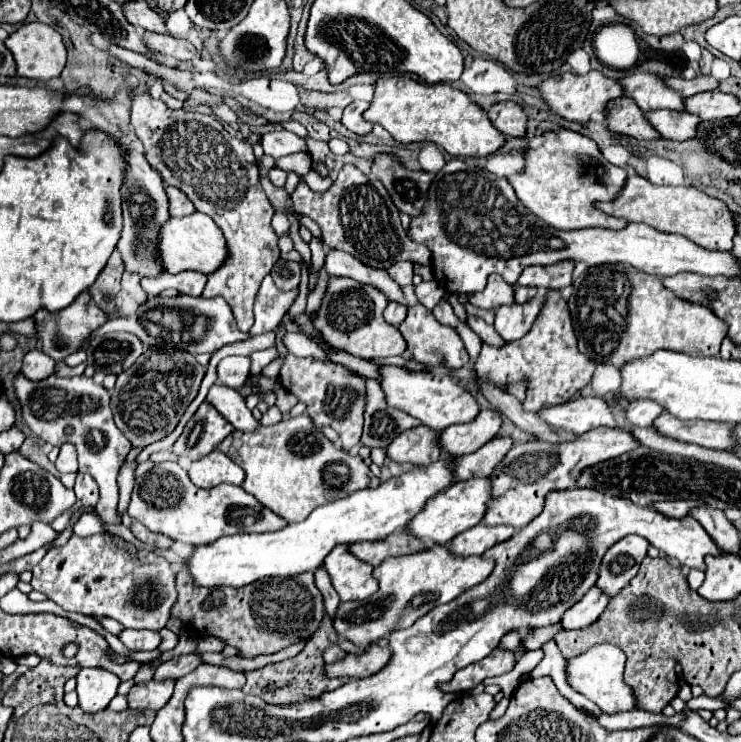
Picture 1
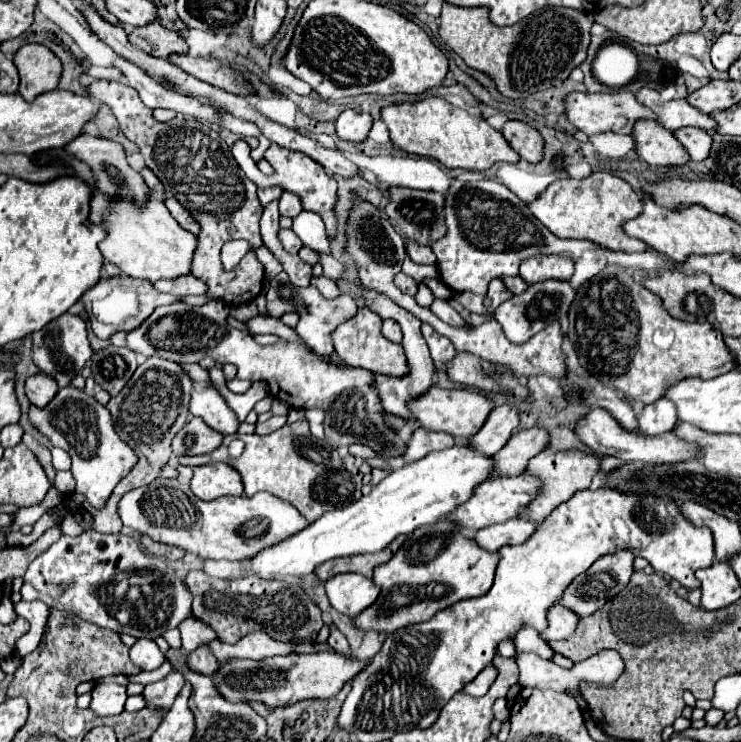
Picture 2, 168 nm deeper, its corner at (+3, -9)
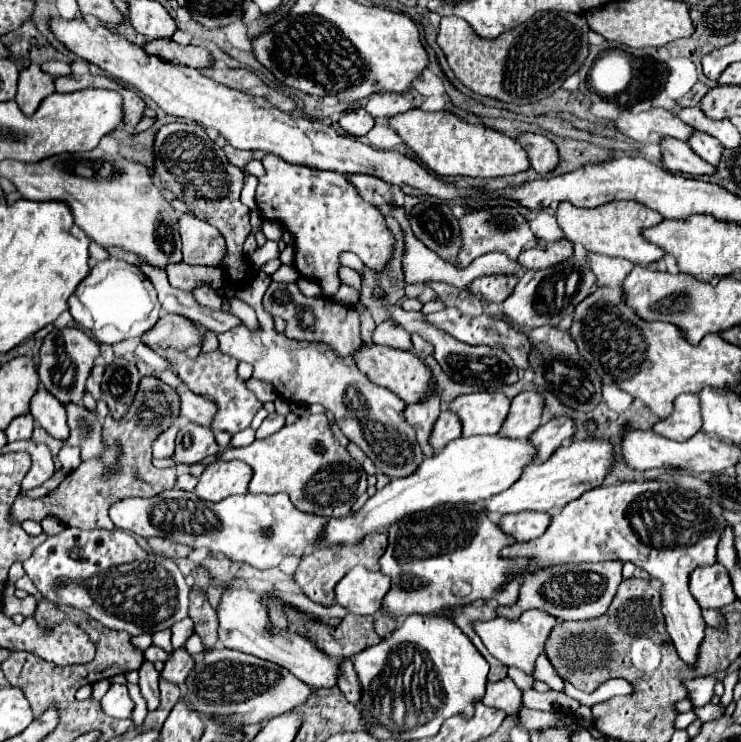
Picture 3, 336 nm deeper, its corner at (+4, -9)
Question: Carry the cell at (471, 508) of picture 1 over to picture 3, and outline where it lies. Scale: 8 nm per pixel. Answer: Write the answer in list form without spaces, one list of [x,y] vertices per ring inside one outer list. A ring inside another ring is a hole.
[[[584,439],[574,441],[566,447],[560,447],[552,453],[552,457],[544,463],[536,463],[522,471],[522,479],[510,485],[506,491],[492,495],[484,503],[484,511],[490,515],[506,515],[506,513],[520,513],[520,511],[556,511],[564,507],[568,501],[578,499],[584,491],[594,489],[602,483],[604,475],[610,471],[612,465],[612,445],[602,439]]]

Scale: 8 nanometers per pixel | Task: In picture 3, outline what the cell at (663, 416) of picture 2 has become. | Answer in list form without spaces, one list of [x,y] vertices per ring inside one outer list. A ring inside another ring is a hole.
[[[680,395],[674,401],[674,411],[670,417],[660,419],[652,425],[652,431],[656,435],[662,435],[666,439],[686,441],[690,439],[698,429],[702,427],[700,419],[700,407],[696,395]]]

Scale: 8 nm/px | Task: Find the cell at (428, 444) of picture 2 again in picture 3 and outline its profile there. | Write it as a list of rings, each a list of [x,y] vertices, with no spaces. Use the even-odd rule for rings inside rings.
[[[442,411],[442,415],[436,419],[434,427],[432,427],[432,433],[430,433],[430,447],[434,451],[442,449],[448,441],[452,439],[458,439],[462,435],[462,427],[460,427],[460,421],[456,415],[452,415],[450,411]]]

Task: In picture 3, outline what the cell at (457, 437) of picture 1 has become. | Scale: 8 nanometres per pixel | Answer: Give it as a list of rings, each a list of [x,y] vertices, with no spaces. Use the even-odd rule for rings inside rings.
[[[524,391],[516,395],[510,405],[510,415],[506,415],[506,423],[502,423],[498,435],[526,439],[540,425],[542,407],[544,399],[536,391]]]

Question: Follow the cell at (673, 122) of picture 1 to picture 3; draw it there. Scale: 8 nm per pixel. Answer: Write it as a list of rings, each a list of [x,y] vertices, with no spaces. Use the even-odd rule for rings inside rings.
[[[692,131],[690,139],[688,139],[688,145],[696,151],[696,155],[700,155],[706,163],[710,165],[716,165],[720,161],[720,153],[722,153],[722,145],[718,143],[718,139],[706,135],[706,133],[700,133],[700,131]]]

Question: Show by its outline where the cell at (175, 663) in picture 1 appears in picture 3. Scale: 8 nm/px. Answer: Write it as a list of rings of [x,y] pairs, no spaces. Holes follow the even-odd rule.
[[[198,591],[190,593],[190,619],[194,621],[194,631],[200,635],[200,639],[204,639],[206,651],[214,649],[218,641],[218,615]]]

